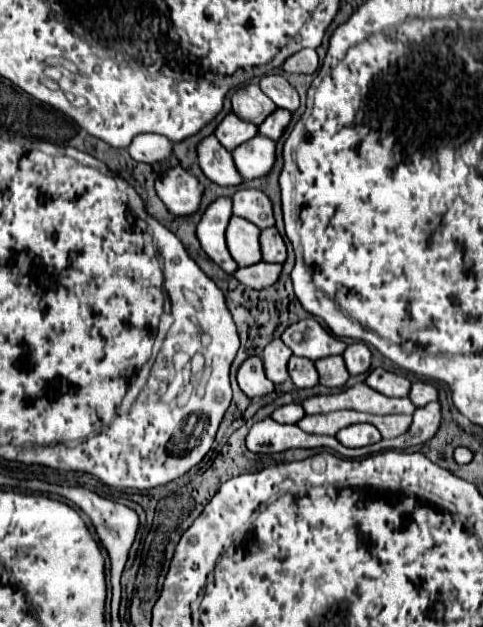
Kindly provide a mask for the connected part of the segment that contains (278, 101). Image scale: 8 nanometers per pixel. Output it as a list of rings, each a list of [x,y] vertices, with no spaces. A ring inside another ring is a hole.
[[[265,75],[259,87],[277,107],[287,111],[295,111],[299,107],[299,95],[283,75]]]

